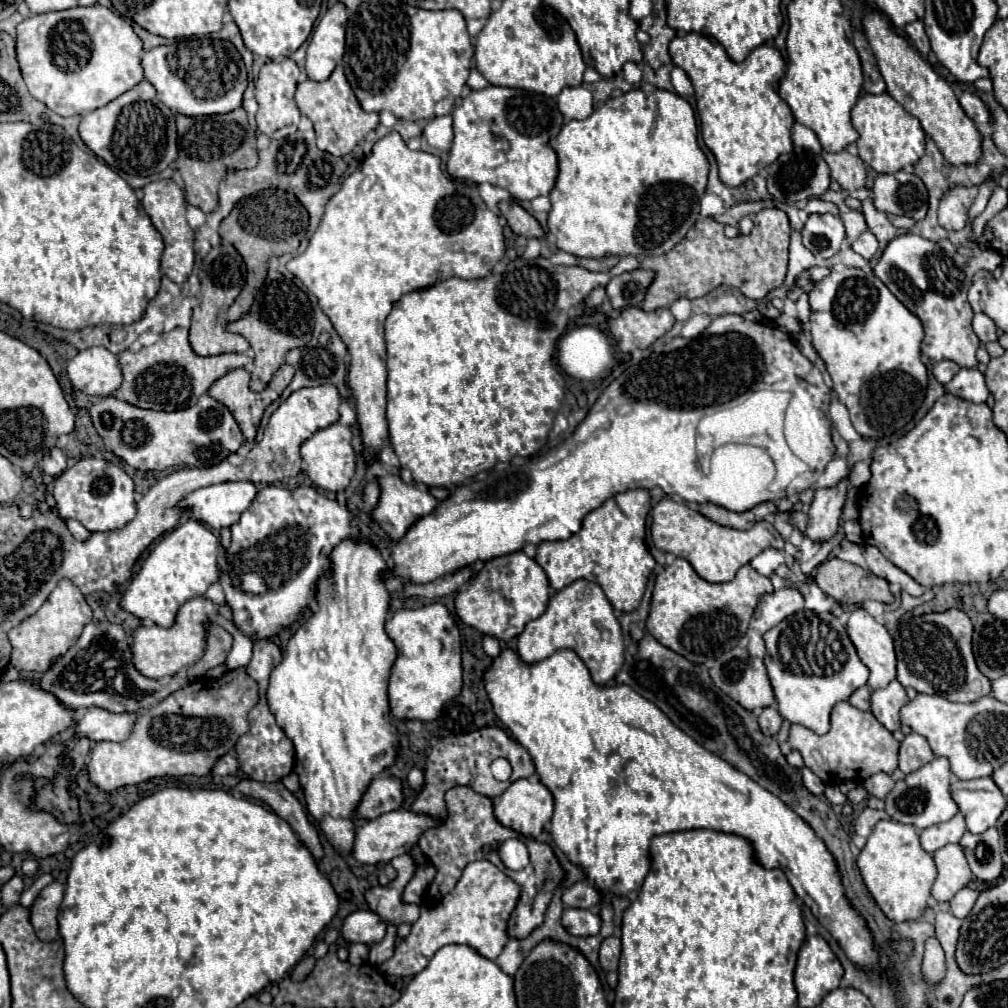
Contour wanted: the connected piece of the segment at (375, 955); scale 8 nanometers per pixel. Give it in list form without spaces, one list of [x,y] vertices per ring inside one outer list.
[[[389,924],[385,938],[383,938],[381,942],[377,942],[371,946],[371,952],[369,952],[369,962],[371,962],[371,964],[383,964],[385,960],[389,960],[389,958],[393,956],[395,934],[397,934],[397,926]]]

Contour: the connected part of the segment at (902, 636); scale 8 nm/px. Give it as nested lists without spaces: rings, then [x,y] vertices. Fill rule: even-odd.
[[[951,608],[943,614],[923,614],[899,624],[895,634],[897,652],[897,680],[921,694],[941,696],[951,702],[977,702],[991,694],[991,682],[975,664],[971,646],[973,626],[963,610]]]

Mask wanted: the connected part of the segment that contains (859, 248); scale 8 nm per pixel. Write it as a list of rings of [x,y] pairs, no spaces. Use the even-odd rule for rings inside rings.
[[[869,230],[867,232],[863,232],[855,242],[853,242],[853,250],[857,252],[857,254],[861,254],[865,260],[871,260],[873,256],[875,256],[875,252],[877,252],[877,238],[873,238],[873,234],[869,234]]]

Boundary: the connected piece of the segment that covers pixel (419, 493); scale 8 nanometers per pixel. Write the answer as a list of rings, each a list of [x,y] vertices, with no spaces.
[[[395,474],[377,478],[377,482],[381,494],[377,506],[371,510],[371,518],[393,540],[403,538],[407,528],[417,518],[429,514],[437,506],[437,500],[429,494],[429,490],[419,490],[415,484],[405,484]]]

